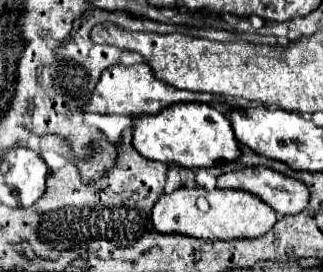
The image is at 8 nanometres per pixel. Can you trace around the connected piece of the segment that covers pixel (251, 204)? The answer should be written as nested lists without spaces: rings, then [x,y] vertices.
[[[179,187],[171,193],[161,193],[153,207],[153,225],[159,233],[181,233],[201,239],[251,239],[265,235],[277,221],[277,213],[261,203],[255,195],[241,189],[207,191],[205,187]]]

